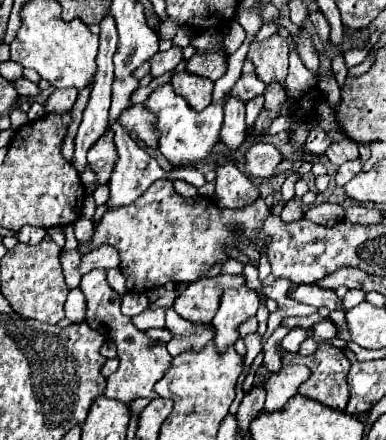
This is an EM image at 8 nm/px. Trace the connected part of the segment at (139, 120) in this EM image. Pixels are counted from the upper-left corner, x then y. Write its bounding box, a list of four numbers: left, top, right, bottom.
[118,104,158,148]

